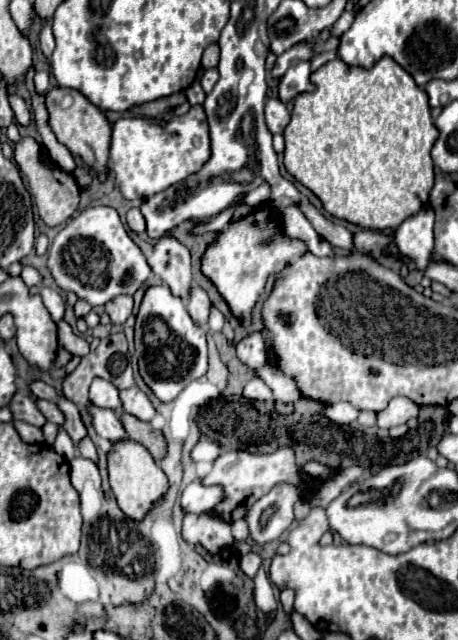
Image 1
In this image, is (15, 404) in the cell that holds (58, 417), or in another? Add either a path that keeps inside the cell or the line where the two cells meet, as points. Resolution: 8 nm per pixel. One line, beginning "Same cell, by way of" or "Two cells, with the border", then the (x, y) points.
Two cells, with the border (35, 398), (37, 408), (40, 409), (42, 413), (44, 413), (47, 421)

